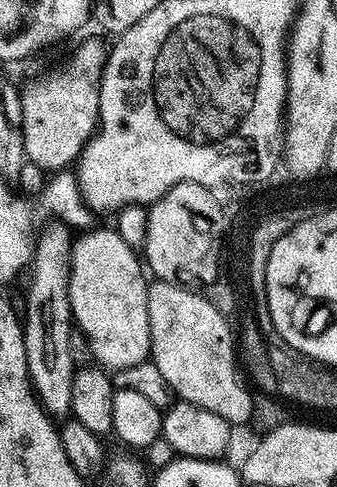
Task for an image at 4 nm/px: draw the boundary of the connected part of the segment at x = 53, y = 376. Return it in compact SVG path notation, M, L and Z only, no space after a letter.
M53 222L36 239L33 253L31 273L33 281L29 284L29 297L23 308L24 350L27 351L28 374L30 384L33 385L34 395L41 403L41 407L50 417L67 416L72 411L71 390L74 389L74 374L77 371L72 362L70 338L73 333L72 312L69 302L69 254L73 249L74 233L69 225Z

